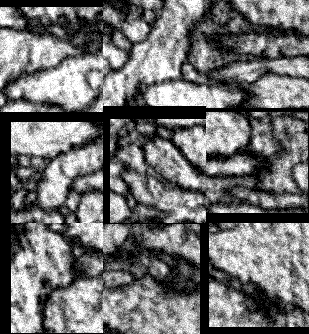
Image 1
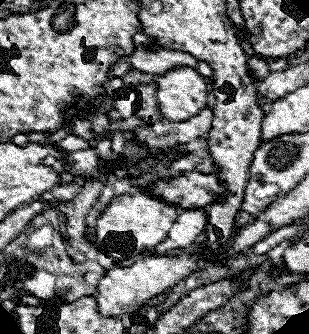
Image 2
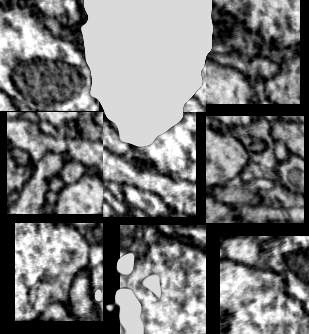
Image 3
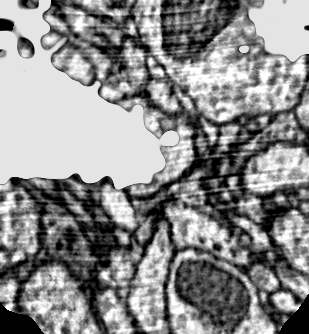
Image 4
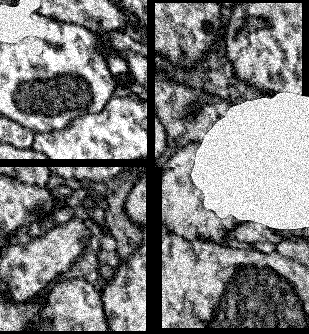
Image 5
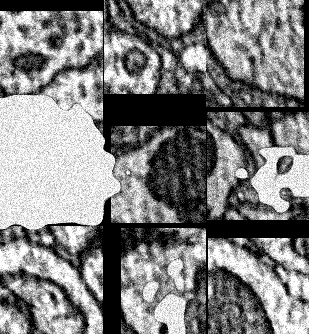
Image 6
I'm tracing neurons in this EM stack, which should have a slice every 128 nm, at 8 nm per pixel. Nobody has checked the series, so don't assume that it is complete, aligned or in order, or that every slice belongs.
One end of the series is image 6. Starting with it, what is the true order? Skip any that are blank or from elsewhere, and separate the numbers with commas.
6, 5, 4, 3, 2, 1

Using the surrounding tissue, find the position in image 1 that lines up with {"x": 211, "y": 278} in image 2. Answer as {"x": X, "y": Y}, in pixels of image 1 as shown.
{"x": 187, "y": 47}

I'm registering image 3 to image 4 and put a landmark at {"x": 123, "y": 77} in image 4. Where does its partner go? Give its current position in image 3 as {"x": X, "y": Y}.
{"x": 243, "y": 204}

